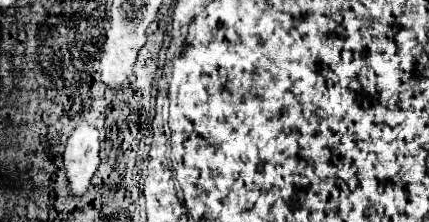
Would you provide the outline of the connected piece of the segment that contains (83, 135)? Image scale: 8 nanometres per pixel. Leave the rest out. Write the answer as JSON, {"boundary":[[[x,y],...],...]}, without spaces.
{"boundary":[[[80,125],[70,135],[64,149],[64,169],[66,185],[74,197],[82,197],[100,165],[100,139],[98,131],[90,125]]]}

